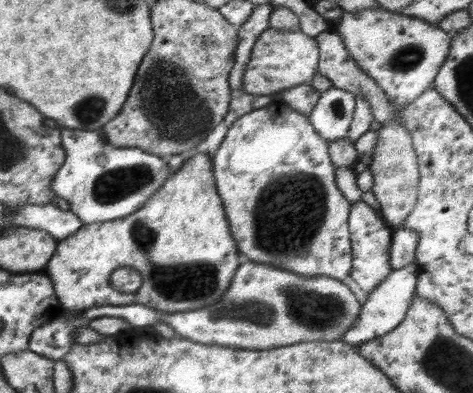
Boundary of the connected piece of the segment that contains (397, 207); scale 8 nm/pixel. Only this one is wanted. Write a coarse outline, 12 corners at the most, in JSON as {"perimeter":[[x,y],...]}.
{"perimeter":[[399,116],[377,131],[369,166],[396,229],[416,205],[417,158]]}

